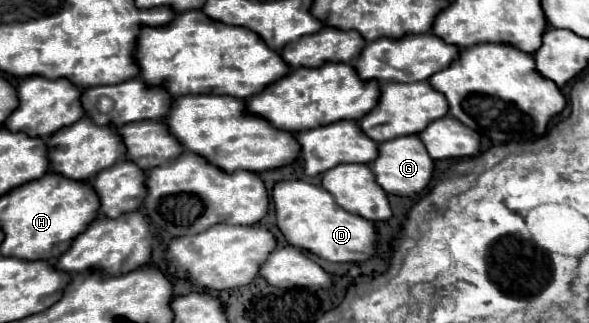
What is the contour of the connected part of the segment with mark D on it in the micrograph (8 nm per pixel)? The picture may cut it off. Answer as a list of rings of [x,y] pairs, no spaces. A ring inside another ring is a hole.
[[[301,179],[277,181],[271,199],[275,205],[277,227],[293,247],[311,251],[313,255],[325,261],[341,261],[341,263],[365,261],[375,253],[377,233],[373,223],[345,211],[323,187],[305,183]]]

